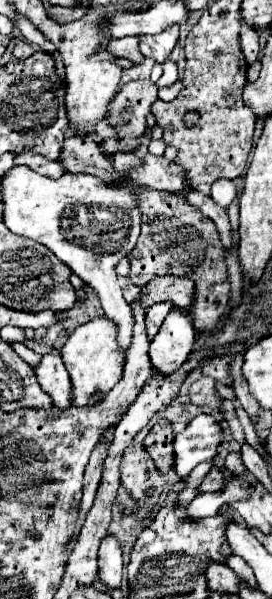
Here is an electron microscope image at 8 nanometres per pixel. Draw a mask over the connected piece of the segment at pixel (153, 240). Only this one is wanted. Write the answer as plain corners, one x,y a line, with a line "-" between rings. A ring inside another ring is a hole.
142,188
138,192
142,212
142,232
134,252
130,252
130,278
136,286
146,286
154,276
180,274
196,284
196,300
190,308
194,326
200,332
212,334
218,328
220,316
230,312
230,282
224,262
224,246
220,244
216,224
198,212
184,198

